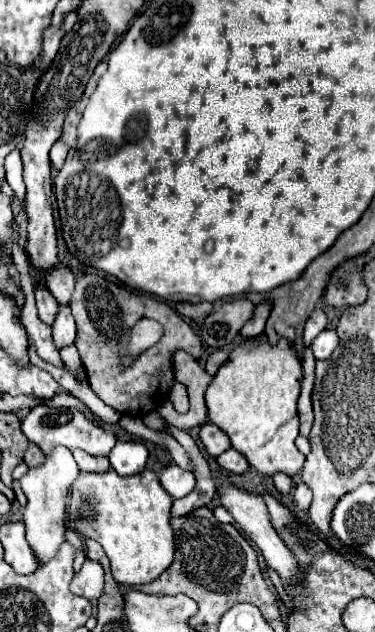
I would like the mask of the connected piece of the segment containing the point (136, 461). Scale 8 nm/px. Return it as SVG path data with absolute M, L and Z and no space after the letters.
M118 441L108 455L112 469L118 475L136 475L144 469L148 459L148 449L142 441Z

